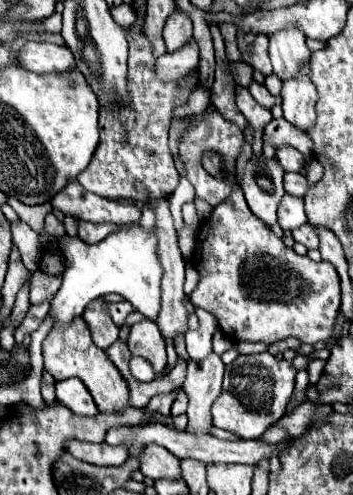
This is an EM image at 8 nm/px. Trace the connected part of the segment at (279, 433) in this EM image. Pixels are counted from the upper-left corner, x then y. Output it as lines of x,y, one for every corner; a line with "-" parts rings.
270,426
268,430
266,430
266,434
260,438
260,440
266,440
266,442
274,442
274,440
286,440
286,438
290,438
288,436
288,432
282,428
282,426

